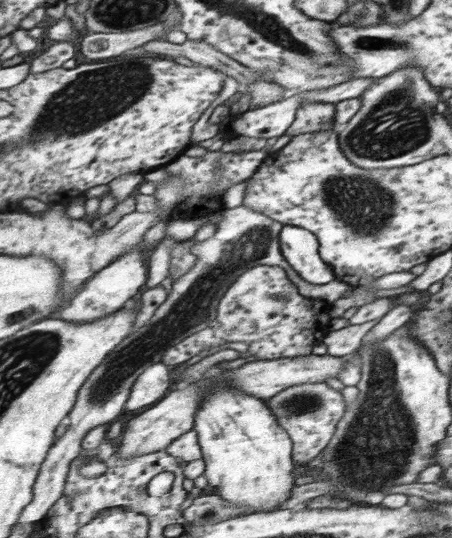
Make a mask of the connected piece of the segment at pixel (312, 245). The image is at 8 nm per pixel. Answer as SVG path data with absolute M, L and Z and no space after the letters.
M286 225L281 232L281 249L295 272L312 284L337 279L334 269L322 260L318 238L308 230Z

